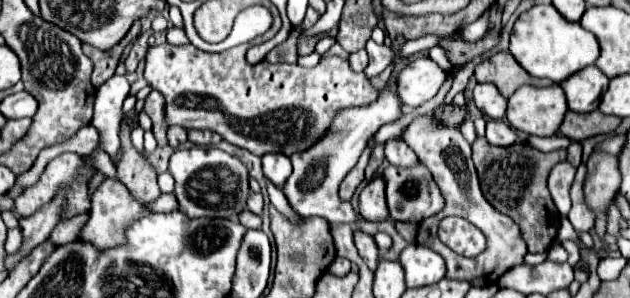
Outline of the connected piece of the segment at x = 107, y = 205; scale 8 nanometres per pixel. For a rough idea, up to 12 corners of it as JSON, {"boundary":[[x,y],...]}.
{"boundary":[[106,178],[92,194],[78,238],[98,250],[124,242],[124,230],[152,212],[174,212],[174,194],[138,204]]}

